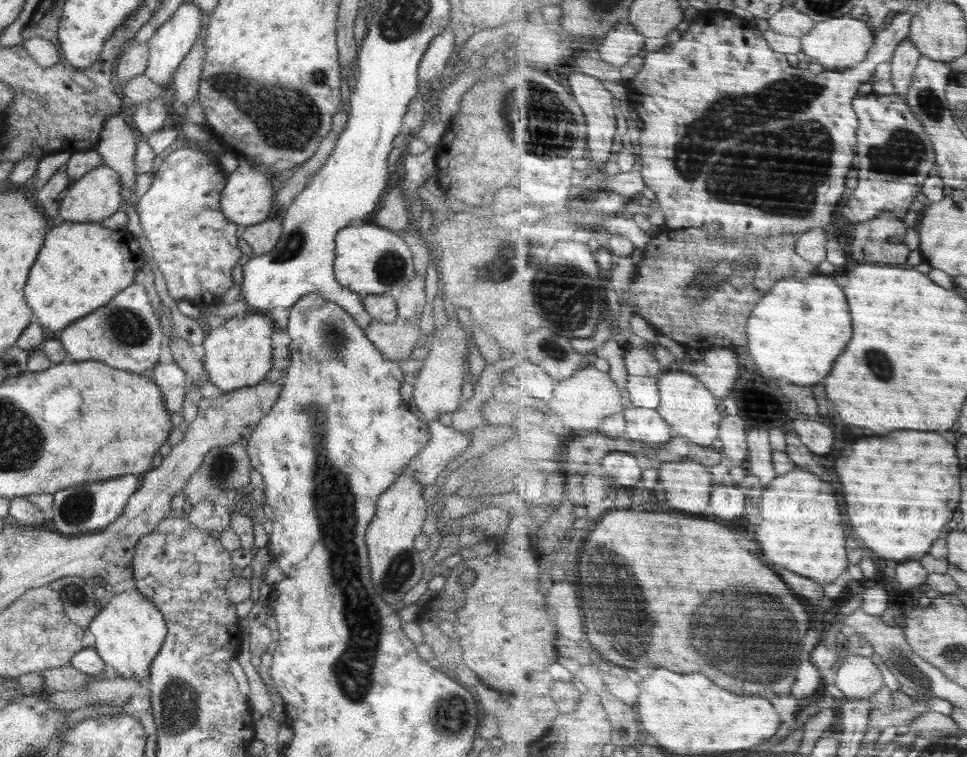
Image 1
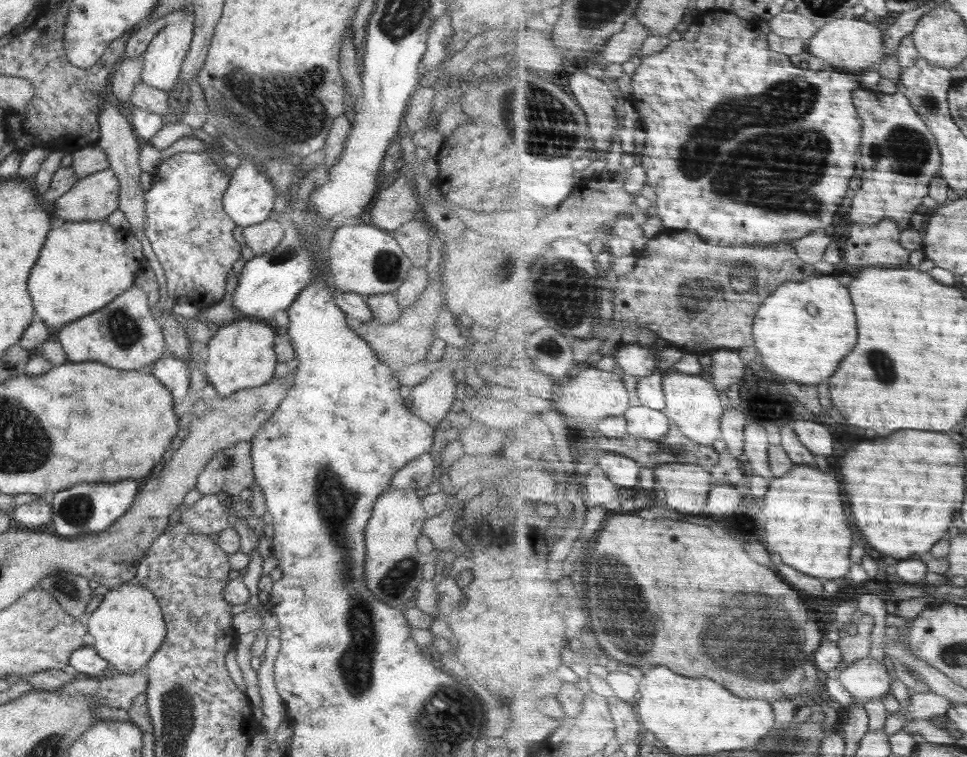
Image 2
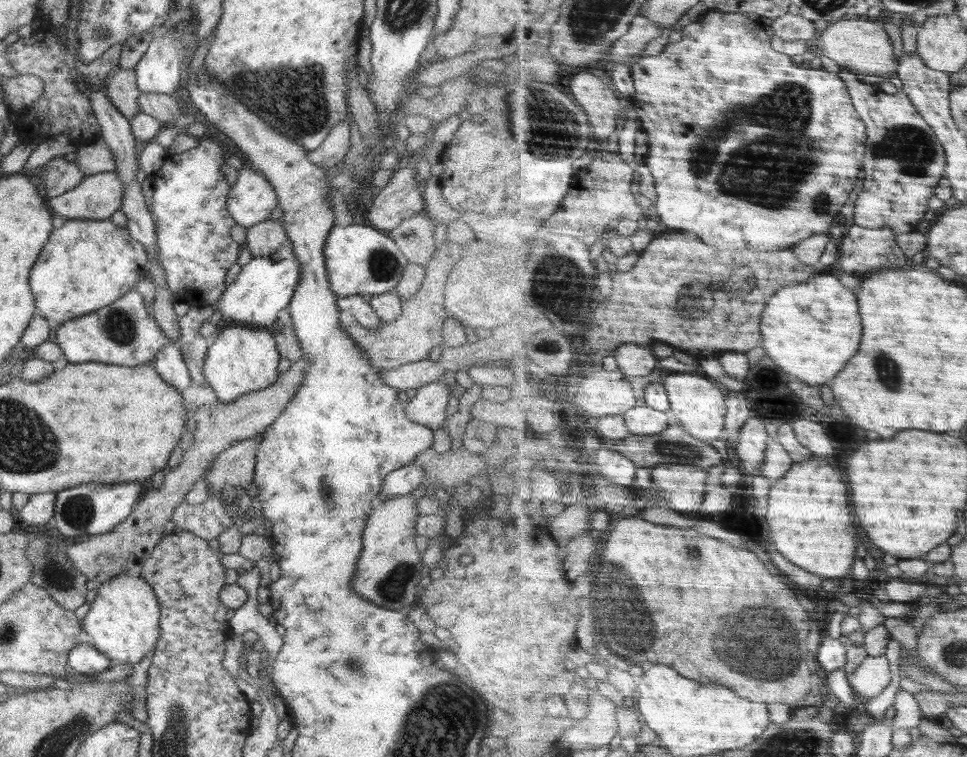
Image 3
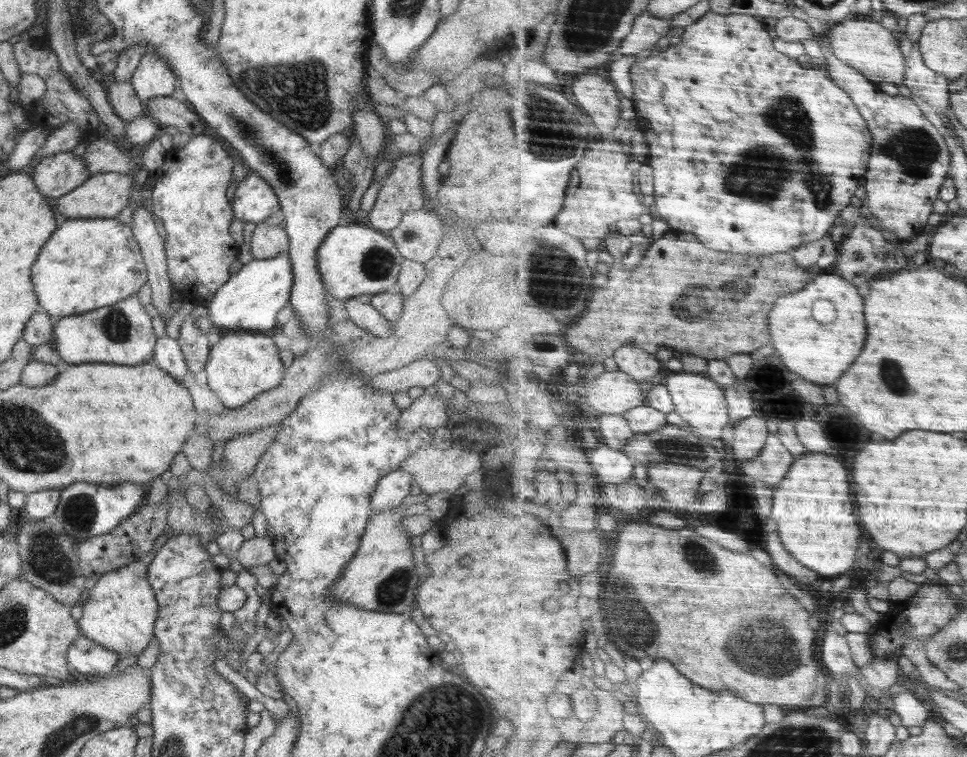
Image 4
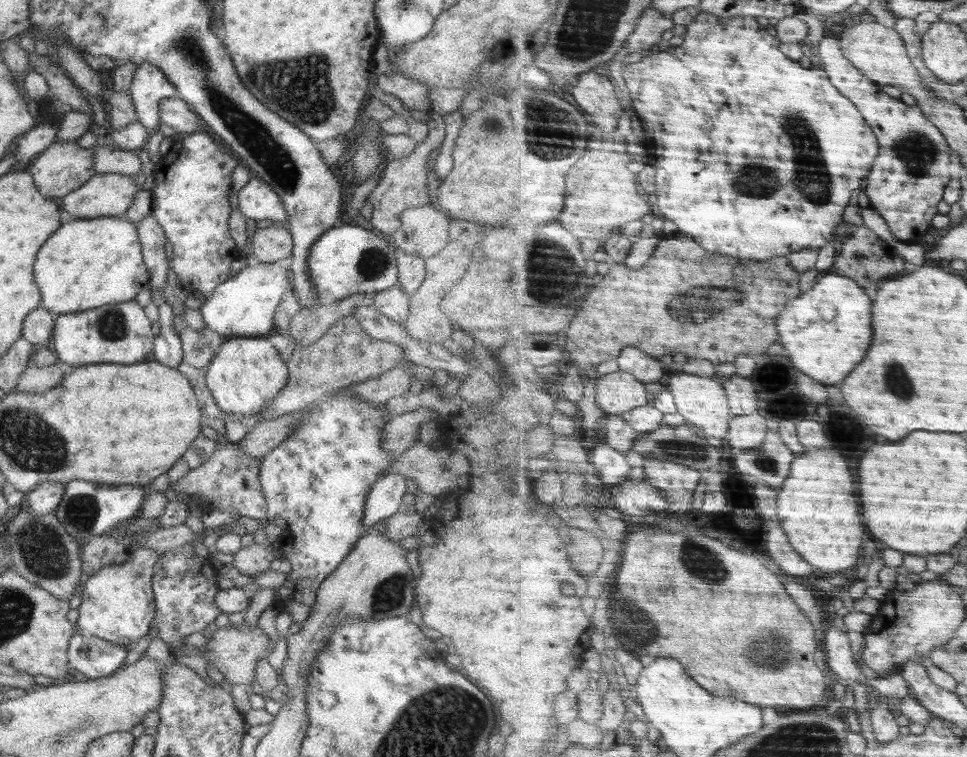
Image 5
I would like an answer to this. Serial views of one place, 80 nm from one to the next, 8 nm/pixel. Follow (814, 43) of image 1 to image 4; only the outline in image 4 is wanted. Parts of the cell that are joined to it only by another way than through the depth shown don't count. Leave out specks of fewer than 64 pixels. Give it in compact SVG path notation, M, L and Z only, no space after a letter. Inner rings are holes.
M869 16L864 20L842 21L825 33L821 40L825 45L829 43L834 48L834 55L839 59L861 70L875 83L892 82L900 85L907 80L909 65L905 50L894 32L882 26L877 16Z

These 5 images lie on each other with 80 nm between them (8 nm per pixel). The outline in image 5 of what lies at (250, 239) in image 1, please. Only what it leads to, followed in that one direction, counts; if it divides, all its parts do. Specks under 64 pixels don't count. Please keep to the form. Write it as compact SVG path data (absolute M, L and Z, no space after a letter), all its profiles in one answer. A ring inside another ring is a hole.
M268 226L256 230L251 239L252 254L262 262L290 259L293 248L293 237L287 227Z

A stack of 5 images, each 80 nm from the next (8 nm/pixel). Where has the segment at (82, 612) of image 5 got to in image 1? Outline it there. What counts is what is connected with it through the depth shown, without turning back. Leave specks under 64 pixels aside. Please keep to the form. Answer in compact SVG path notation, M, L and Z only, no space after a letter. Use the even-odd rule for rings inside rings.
M138 589L110 592L100 612L90 621L89 630L95 636L95 651L105 664L112 666L118 675L138 682L149 678L150 663L167 635L162 613Z

